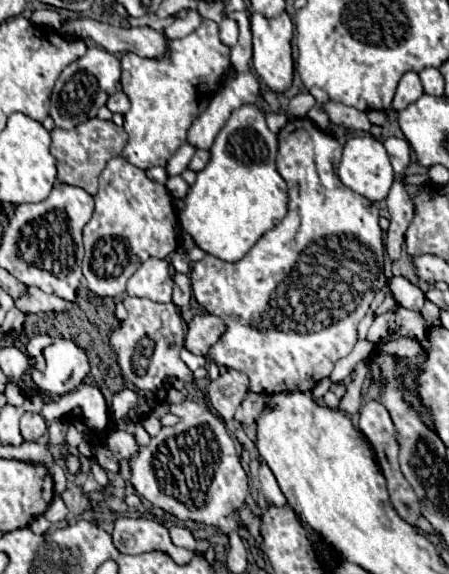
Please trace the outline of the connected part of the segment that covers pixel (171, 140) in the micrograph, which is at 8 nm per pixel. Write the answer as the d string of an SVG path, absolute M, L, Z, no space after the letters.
M203 19L201 25L193 33L189 33L181 39L169 41L167 51L161 59L147 59L147 57L139 57L135 53L125 53L121 57L121 85L123 85L123 91L127 93L127 97L131 99L131 109L127 111L125 123L123 123L123 127L129 135L129 143L123 149L123 157L139 169L149 169L155 165L165 167L169 157L185 143L187 129L197 119L197 115L203 111L203 107L209 103L211 95L219 89L223 75L229 67L231 67L229 47L225 43L221 43L219 25L211 19Z

